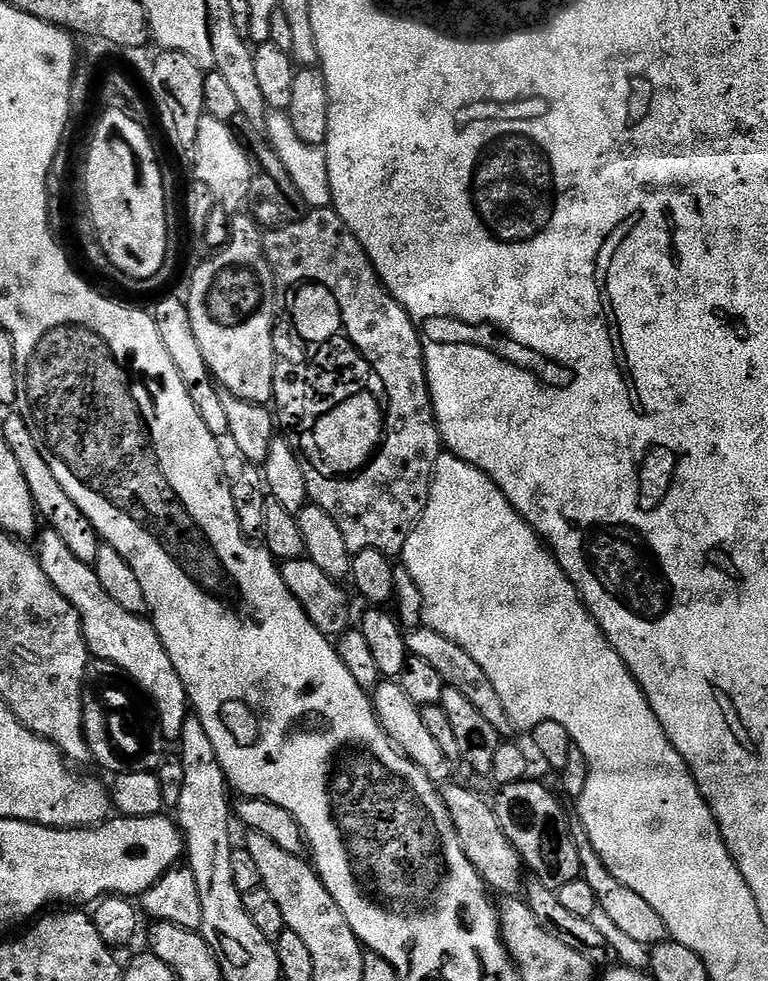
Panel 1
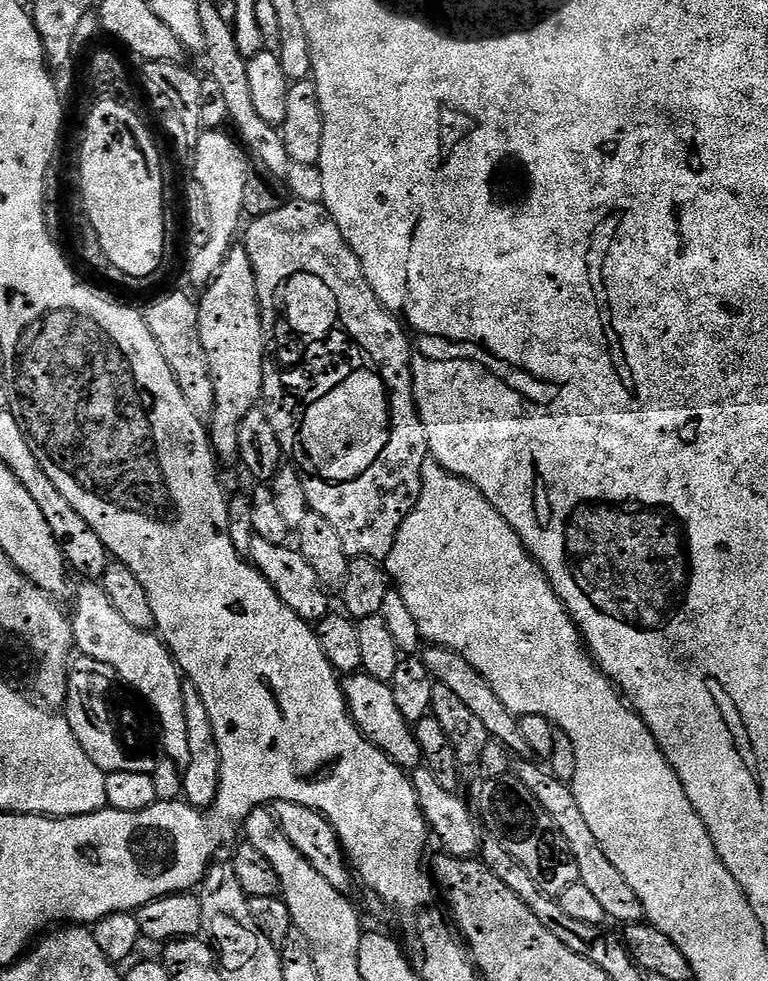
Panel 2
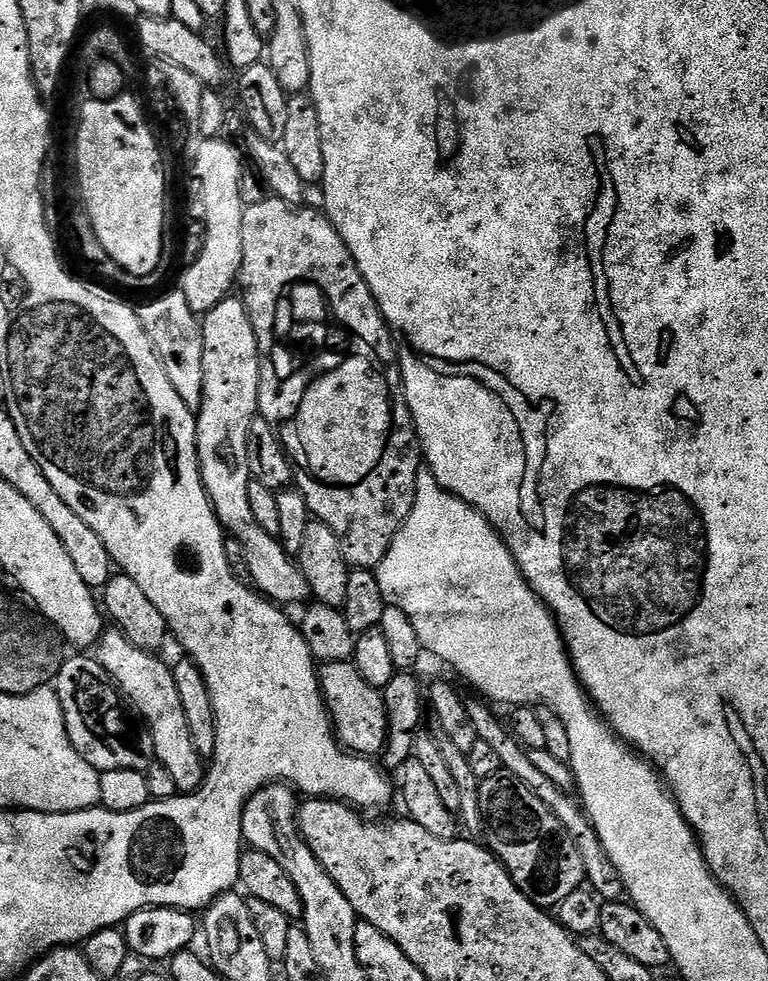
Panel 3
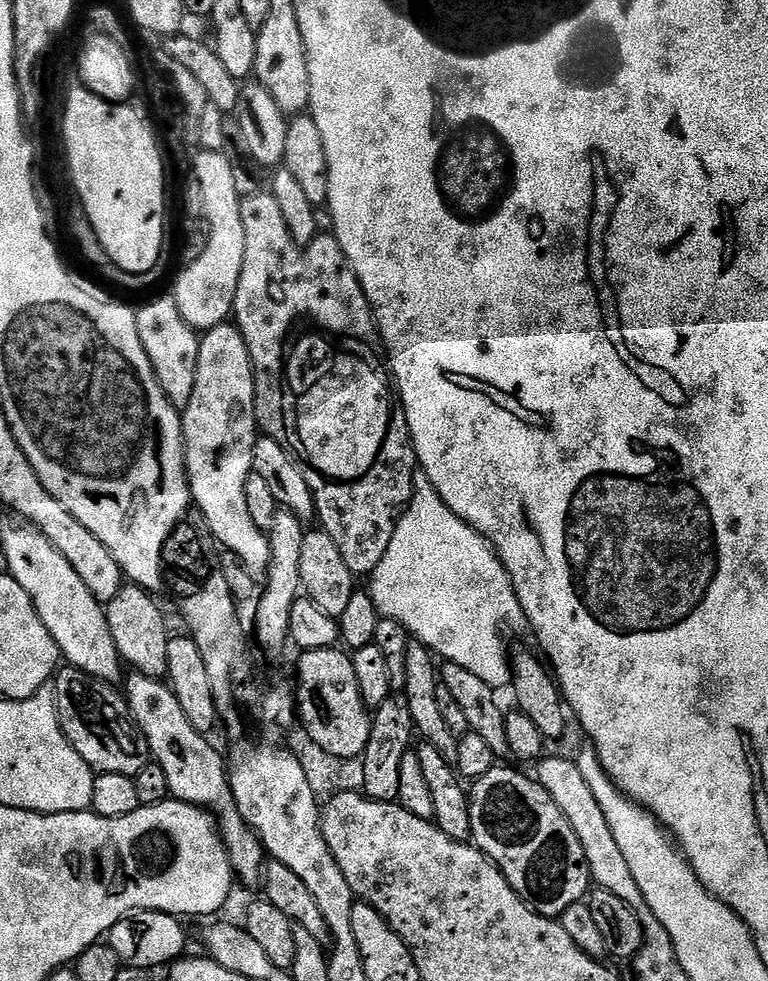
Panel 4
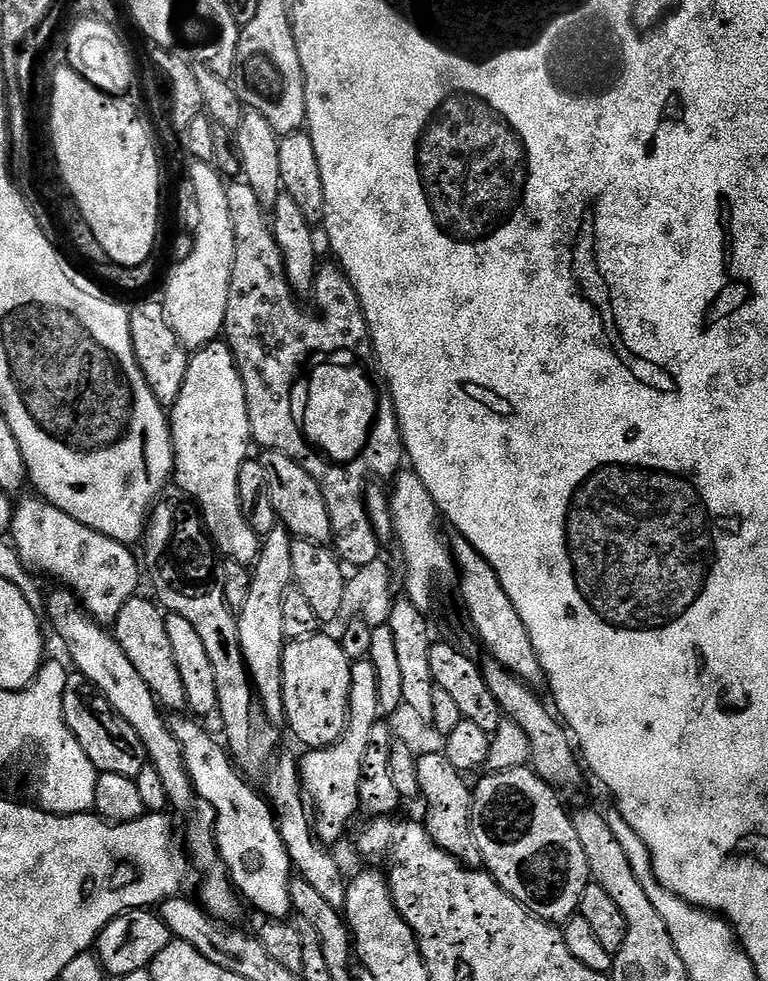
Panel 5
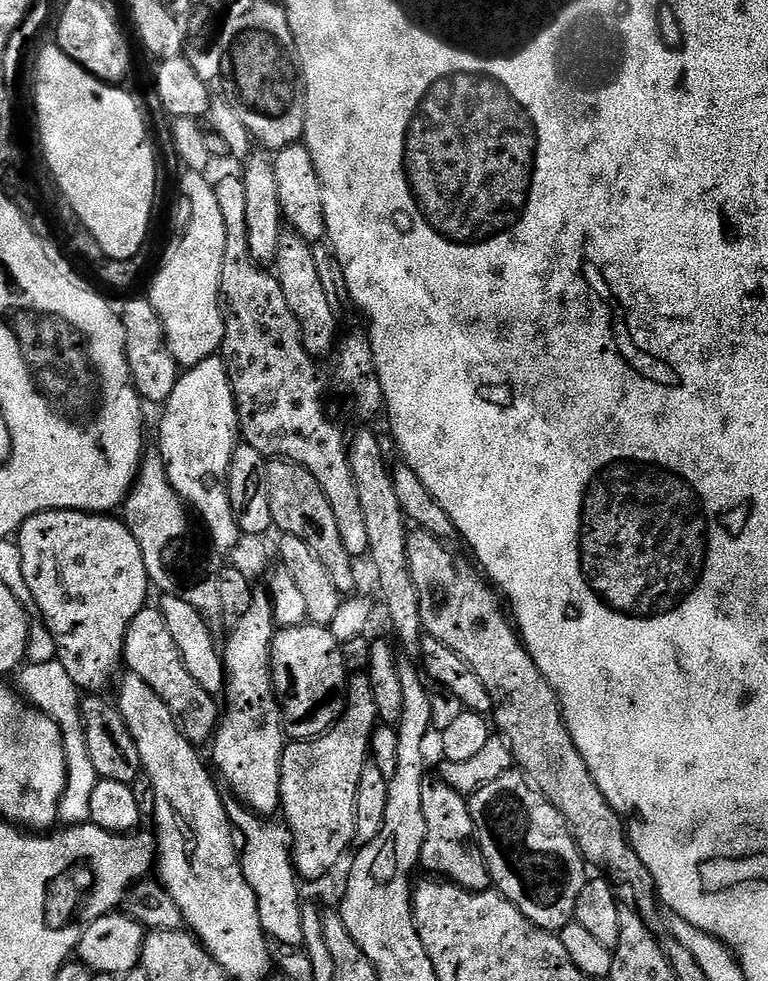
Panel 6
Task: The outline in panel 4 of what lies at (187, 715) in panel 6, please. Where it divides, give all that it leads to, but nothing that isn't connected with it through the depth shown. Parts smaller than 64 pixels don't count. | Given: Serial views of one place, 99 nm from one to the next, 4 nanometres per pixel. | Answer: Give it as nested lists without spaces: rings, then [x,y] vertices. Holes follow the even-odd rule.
[[[125,586],[112,600],[107,601],[106,611],[110,622],[110,634],[114,634],[114,646],[121,661],[141,676],[164,678],[168,675],[166,646],[170,629],[164,621],[164,612],[156,605],[157,597],[147,588]]]

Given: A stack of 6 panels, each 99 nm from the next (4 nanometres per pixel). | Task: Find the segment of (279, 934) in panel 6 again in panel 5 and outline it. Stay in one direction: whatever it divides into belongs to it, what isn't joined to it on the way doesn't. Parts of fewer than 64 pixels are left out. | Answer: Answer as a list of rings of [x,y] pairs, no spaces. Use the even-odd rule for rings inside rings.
[[[184,718],[173,719],[170,727],[182,750],[184,769],[188,771],[197,797],[201,801],[205,800],[216,811],[216,849],[220,852],[220,860],[228,867],[229,877],[237,893],[245,901],[248,899],[259,915],[269,916],[271,920],[291,917],[290,886],[294,879],[294,869],[290,854],[282,842],[280,826],[271,804],[236,773],[237,765],[233,757],[221,741],[220,745],[200,725],[203,723],[192,718],[180,719]]]

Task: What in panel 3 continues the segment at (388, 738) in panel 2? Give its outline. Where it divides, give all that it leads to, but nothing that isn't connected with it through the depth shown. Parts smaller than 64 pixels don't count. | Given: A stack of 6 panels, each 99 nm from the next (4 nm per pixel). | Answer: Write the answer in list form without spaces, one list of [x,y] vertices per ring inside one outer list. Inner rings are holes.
[[[352,662],[324,664],[319,674],[320,690],[324,693],[337,740],[349,752],[369,758],[379,757],[388,743],[388,710],[381,689],[370,686]]]

